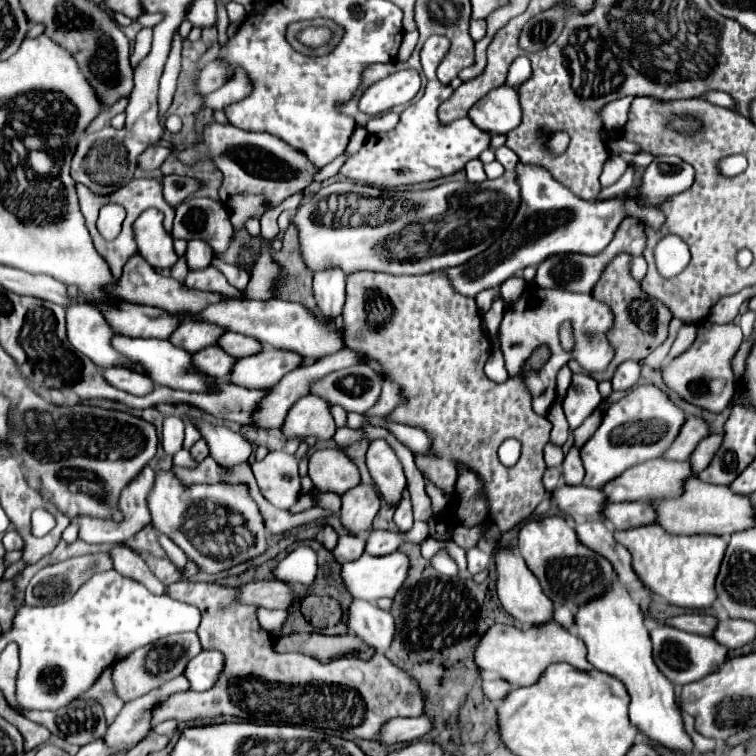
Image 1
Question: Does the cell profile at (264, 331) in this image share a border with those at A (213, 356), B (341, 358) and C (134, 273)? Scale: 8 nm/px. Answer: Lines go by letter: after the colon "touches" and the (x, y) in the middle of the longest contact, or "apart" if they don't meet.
A: apart
B: touches (331, 354)
C: touches (198, 311)

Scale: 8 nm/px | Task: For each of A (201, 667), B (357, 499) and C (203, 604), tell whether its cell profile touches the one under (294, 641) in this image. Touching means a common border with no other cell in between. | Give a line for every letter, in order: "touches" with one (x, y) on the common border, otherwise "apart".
A: apart
B: apart
C: touches (315, 657)

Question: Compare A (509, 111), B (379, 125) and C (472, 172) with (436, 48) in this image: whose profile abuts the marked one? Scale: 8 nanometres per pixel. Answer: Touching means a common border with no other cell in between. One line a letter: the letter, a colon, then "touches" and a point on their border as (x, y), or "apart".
A: touches (478, 125)
B: touches (386, 130)
C: touches (470, 161)

